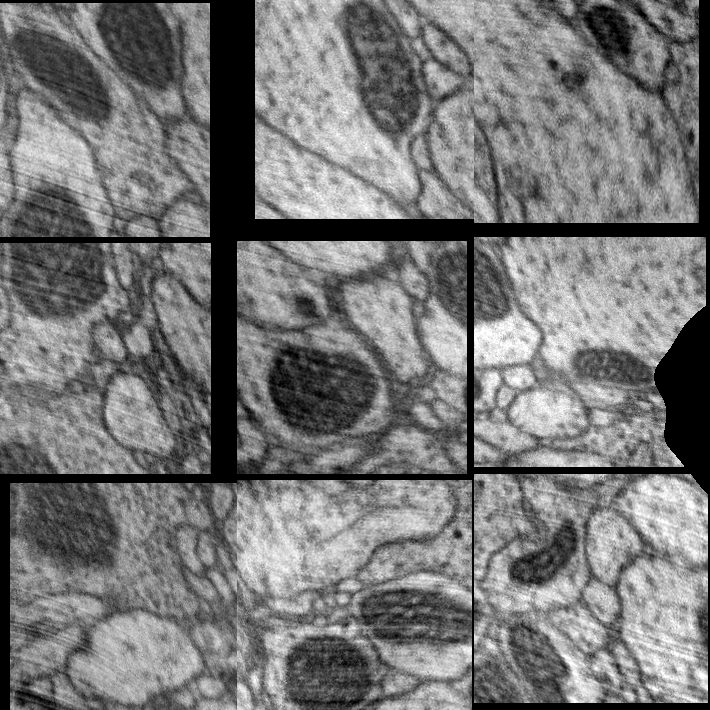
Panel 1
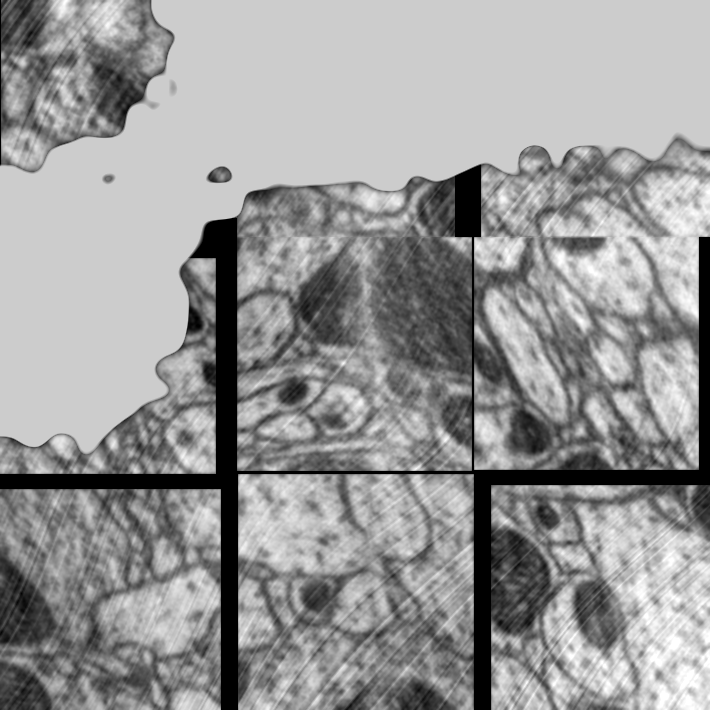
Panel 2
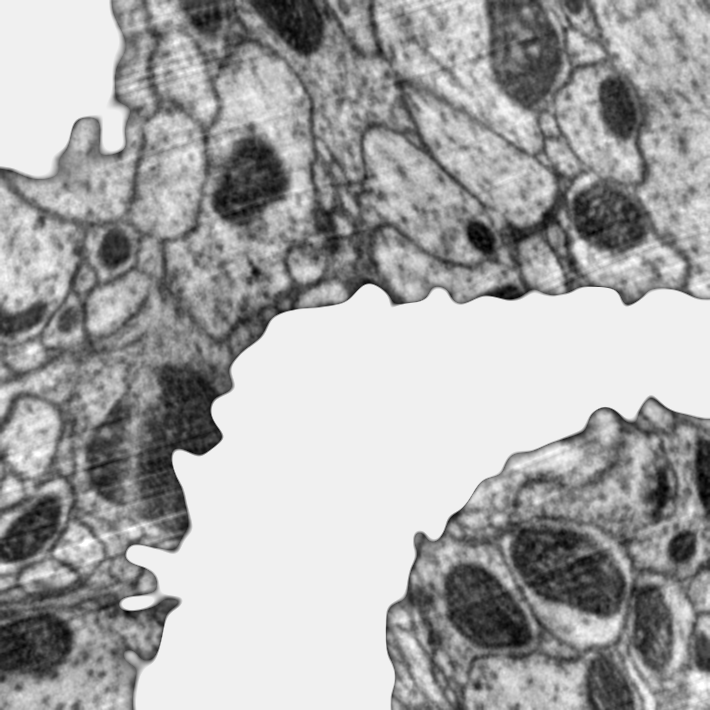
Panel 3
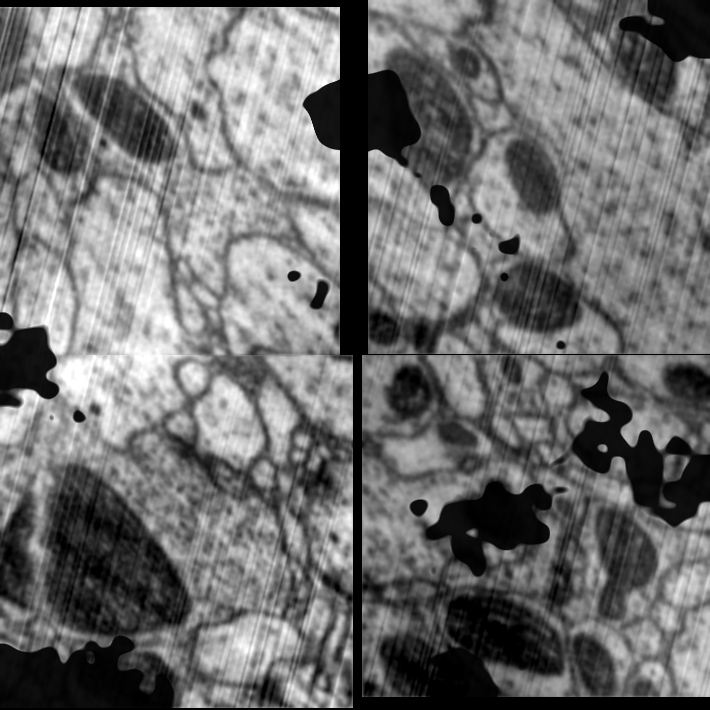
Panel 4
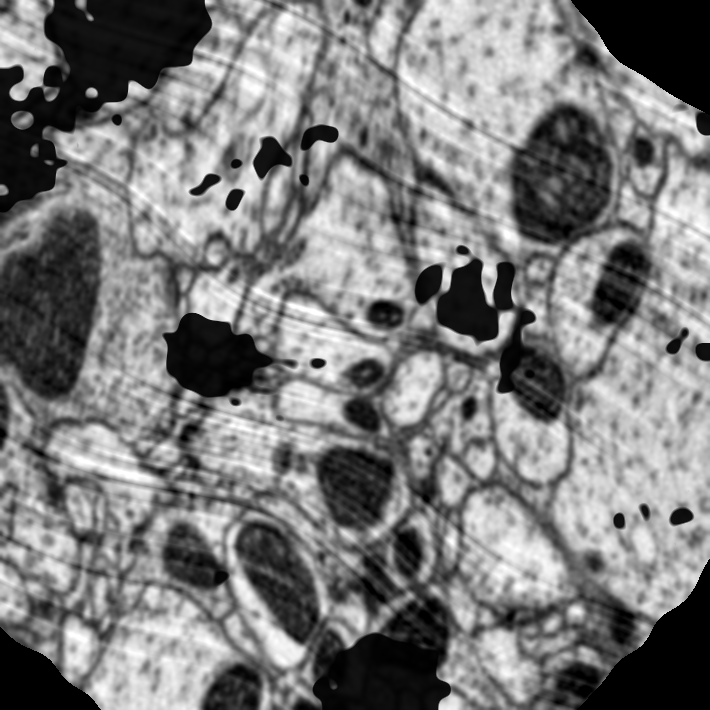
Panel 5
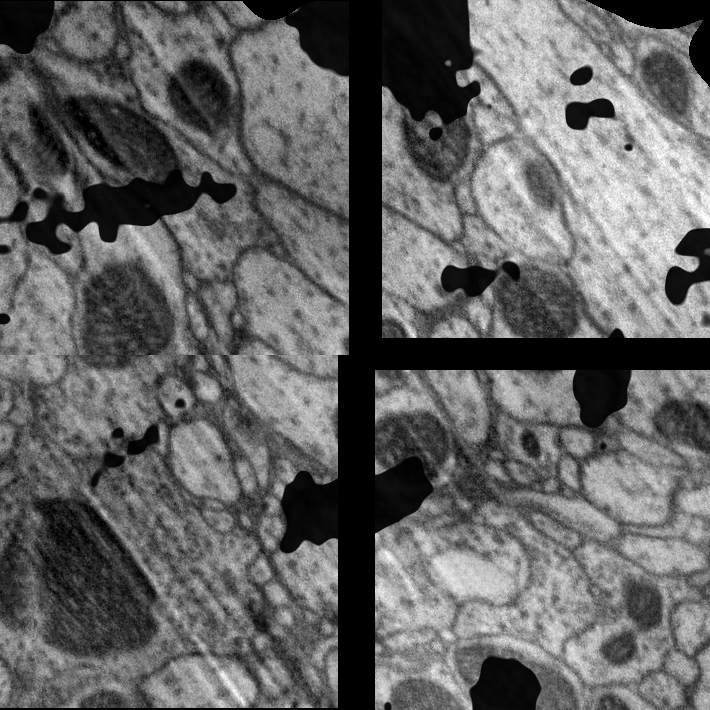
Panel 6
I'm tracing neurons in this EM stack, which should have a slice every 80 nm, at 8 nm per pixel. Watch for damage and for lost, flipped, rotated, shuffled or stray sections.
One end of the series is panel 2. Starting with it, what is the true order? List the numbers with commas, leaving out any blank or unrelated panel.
2, 5, 4, 3, 6, 1

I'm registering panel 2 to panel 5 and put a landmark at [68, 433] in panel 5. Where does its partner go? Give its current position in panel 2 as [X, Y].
[83, 638]

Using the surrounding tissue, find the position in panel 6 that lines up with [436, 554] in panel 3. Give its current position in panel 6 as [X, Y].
[386, 673]

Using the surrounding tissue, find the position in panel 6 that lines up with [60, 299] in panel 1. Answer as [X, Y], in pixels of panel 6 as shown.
[130, 349]

